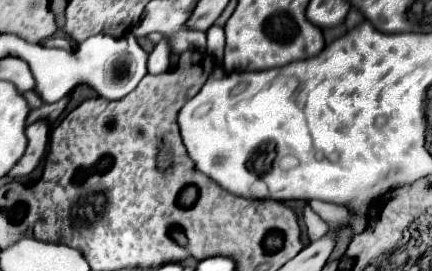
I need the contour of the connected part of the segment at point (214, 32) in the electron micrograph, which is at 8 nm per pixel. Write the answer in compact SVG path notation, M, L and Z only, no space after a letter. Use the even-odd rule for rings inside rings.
M211 26L207 30L207 52L221 50L221 44L225 44L225 34L221 26Z

